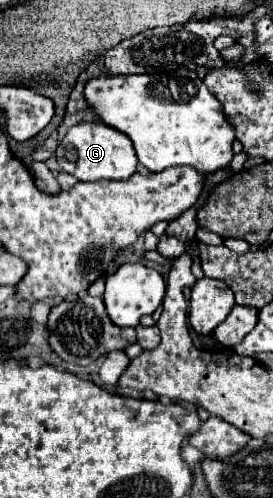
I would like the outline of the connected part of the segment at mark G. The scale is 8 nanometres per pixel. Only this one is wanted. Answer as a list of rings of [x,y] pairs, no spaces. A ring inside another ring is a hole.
[[[84,121],[70,127],[54,155],[60,167],[78,181],[100,181],[100,179],[124,181],[132,177],[132,173],[136,173],[136,165],[138,165],[136,153],[132,149],[132,141],[128,141],[124,133],[118,133],[116,129],[100,121]]]

